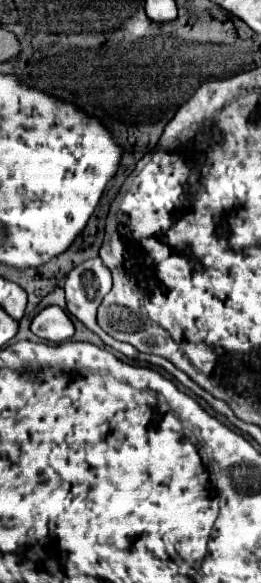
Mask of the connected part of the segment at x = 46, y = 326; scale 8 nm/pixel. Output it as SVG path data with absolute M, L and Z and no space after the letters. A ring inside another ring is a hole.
M56 305L42 309L42 311L32 319L30 329L32 329L32 333L38 335L40 339L46 339L46 341L52 341L52 343L68 341L68 339L74 335L74 325L72 325L72 321L70 321L68 315L66 315L60 307L56 307Z

